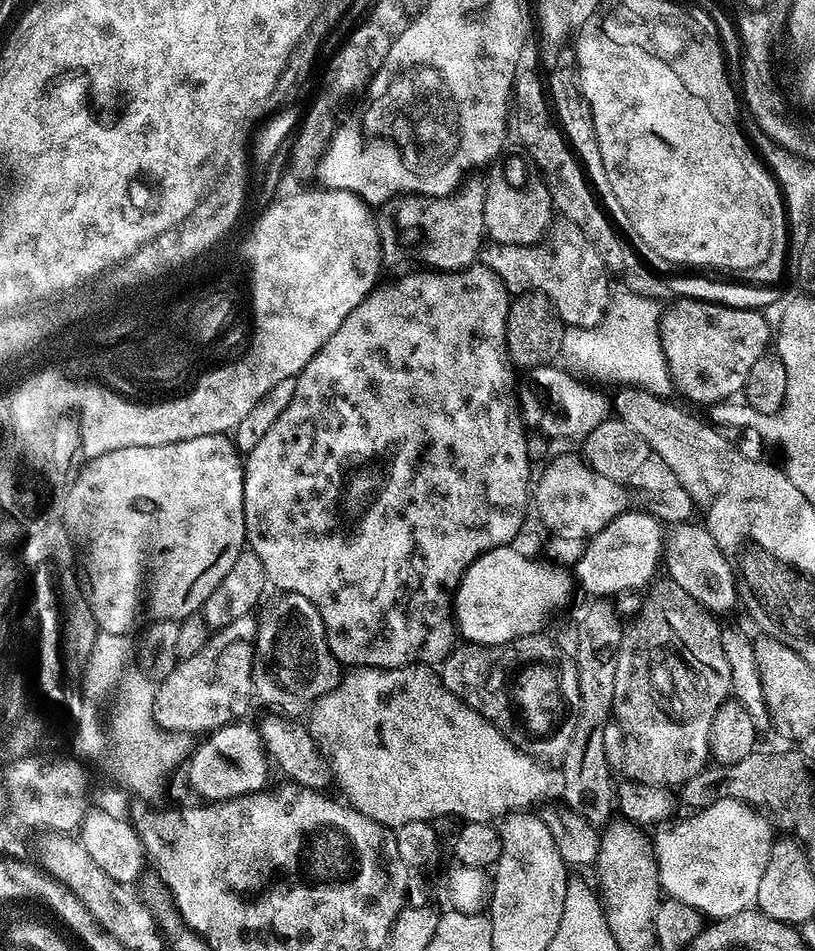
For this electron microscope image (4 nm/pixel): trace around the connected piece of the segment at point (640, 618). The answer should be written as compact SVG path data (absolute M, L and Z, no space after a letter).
M671 582L657 583L655 587L647 593L644 605L640 608L640 613L636 616L636 621L632 625L624 628L624 637L620 643L620 649L616 655L616 669L614 670L614 702L612 710L614 720L620 724L622 734L625 738L625 762L622 769L623 775L629 780L638 783L648 783L661 786L682 786L690 778L694 778L709 763L710 753L708 743L710 742L710 730L714 722L714 714L729 699L732 692L732 675L730 674L730 662L726 662L726 650L722 650L722 638L720 637L721 625L716 624L717 617L708 609L701 606L697 600L690 598L682 586Z

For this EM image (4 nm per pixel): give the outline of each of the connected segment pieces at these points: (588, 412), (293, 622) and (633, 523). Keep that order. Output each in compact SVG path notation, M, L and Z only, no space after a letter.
M545 366L543 368L531 369L532 389L521 387L518 392L518 403L520 406L520 414L524 418L525 425L529 429L537 428L540 432L545 432L548 436L577 436L583 438L590 434L590 430L594 430L594 426L598 426L603 420L609 419L610 416L610 400L603 396L600 392L595 392L592 388L587 388L583 384L583 379L577 378L571 371L563 372L557 366Z
M292 592L276 597L277 600L258 616L254 692L272 707L269 709L273 713L300 718L309 706L339 686L342 665L334 658L324 619L315 604Z
M629 510L614 517L599 534L583 545L584 553L574 571L579 591L581 588L589 592L587 595L592 598L616 598L619 592L628 592L631 588L647 589L657 579L656 567L662 564L666 532L661 521L651 512L636 511Z

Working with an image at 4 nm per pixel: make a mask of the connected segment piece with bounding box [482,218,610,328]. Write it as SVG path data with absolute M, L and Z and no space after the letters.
M563 218L553 219L536 244L498 244L488 242L482 248L482 263L502 278L510 294L538 292L555 306L560 319L573 328L593 328L610 307L610 273L600 257L601 249L588 241L586 234Z

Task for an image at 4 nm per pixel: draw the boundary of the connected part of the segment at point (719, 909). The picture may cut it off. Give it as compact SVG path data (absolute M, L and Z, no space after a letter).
M729 798L713 799L711 804L691 813L689 820L681 824L664 826L654 836L654 849L657 860L657 872L660 875L660 887L671 899L686 902L694 906L700 915L713 921L733 916L751 909L758 894L758 881L766 871L766 862L770 859L770 850L774 839L774 828L763 811L751 804Z

